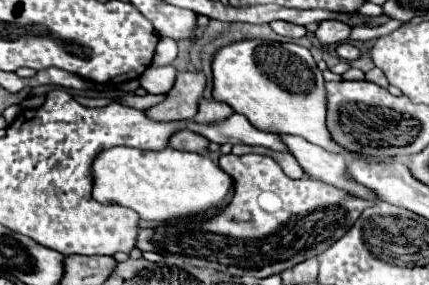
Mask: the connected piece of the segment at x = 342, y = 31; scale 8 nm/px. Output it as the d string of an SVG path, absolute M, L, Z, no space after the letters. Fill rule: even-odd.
M321 21L321 25L317 27L315 35L319 39L322 46L335 45L348 39L351 33L351 25L343 23L343 21Z

